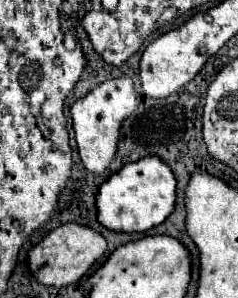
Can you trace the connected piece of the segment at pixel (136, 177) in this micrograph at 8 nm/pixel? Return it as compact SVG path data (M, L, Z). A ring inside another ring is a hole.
M144 157L136 163L126 163L100 185L96 193L96 219L110 231L142 233L160 225L172 213L174 201L176 179L172 169L158 157Z

